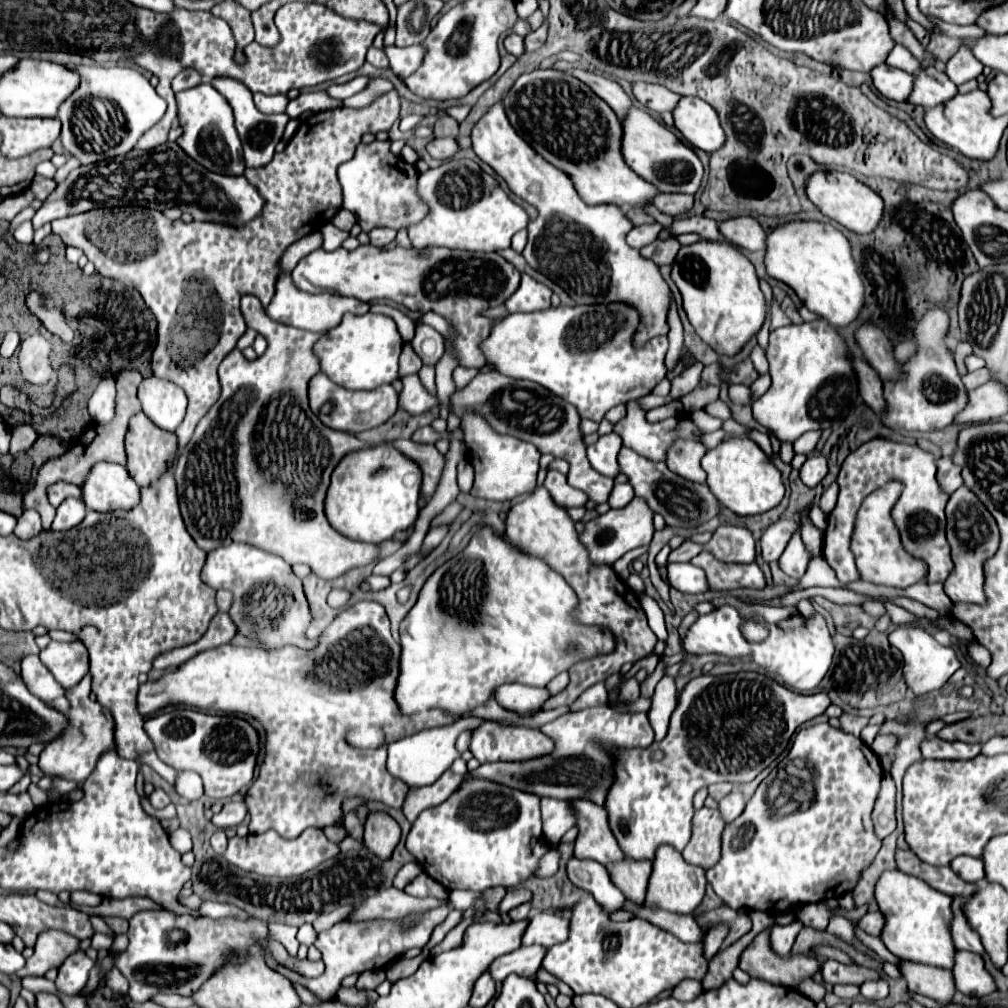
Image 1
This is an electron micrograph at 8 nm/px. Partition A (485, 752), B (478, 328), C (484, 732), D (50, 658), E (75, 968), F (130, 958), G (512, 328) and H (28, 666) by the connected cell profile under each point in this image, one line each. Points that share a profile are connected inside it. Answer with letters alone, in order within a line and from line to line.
A C
B
D
E
F
G
H

